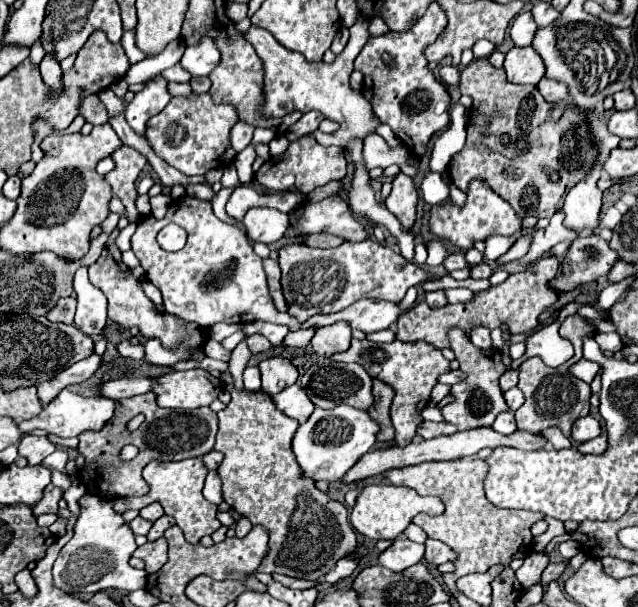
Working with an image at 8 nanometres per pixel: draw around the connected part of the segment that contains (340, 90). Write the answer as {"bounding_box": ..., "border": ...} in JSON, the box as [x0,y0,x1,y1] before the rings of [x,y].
{"bounding_box":[244,16,380,148],"border":[[[358,16],[356,24],[350,28],[350,40],[348,40],[344,52],[338,54],[332,64],[308,62],[302,54],[296,54],[296,52],[280,46],[268,30],[250,26],[244,32],[244,38],[254,46],[254,50],[262,58],[264,72],[266,72],[266,76],[264,76],[266,102],[264,102],[262,112],[266,112],[268,116],[286,116],[292,110],[300,110],[300,112],[318,110],[326,118],[340,122],[340,128],[332,134],[322,134],[322,132],[312,134],[318,140],[318,144],[322,144],[322,146],[342,146],[344,148],[352,136],[364,138],[370,132],[376,132],[376,126],[380,122],[374,118],[368,100],[362,96],[360,90],[350,88],[350,74],[354,70],[354,60],[356,60],[358,52],[362,50],[362,46],[366,44],[366,40],[370,38],[368,24],[370,24],[368,16]]]}

